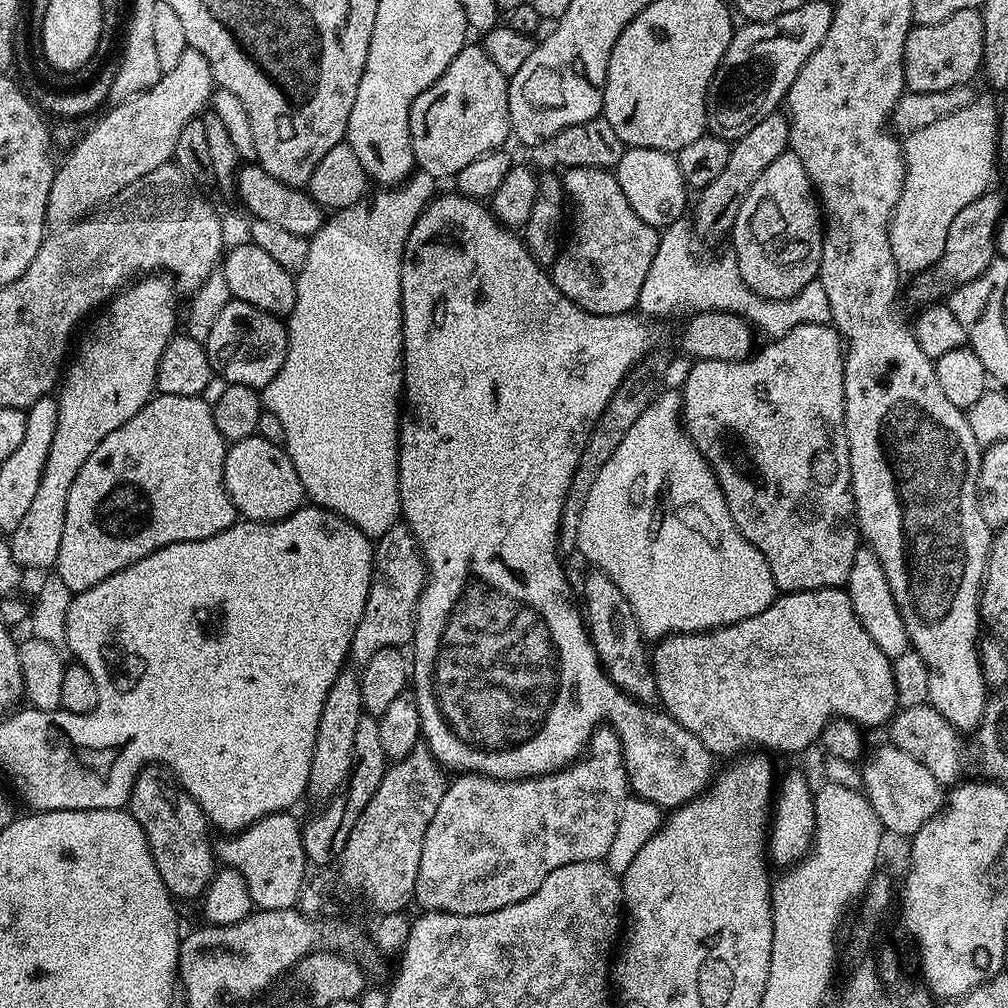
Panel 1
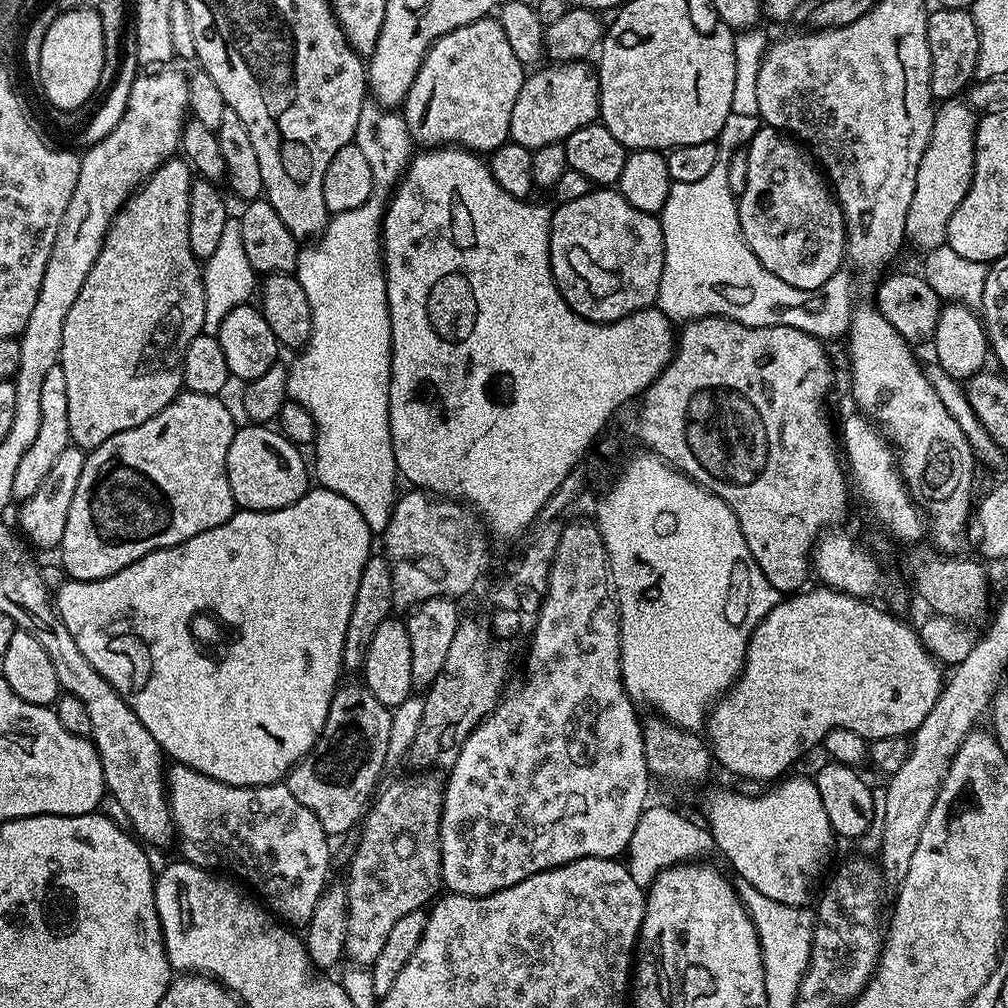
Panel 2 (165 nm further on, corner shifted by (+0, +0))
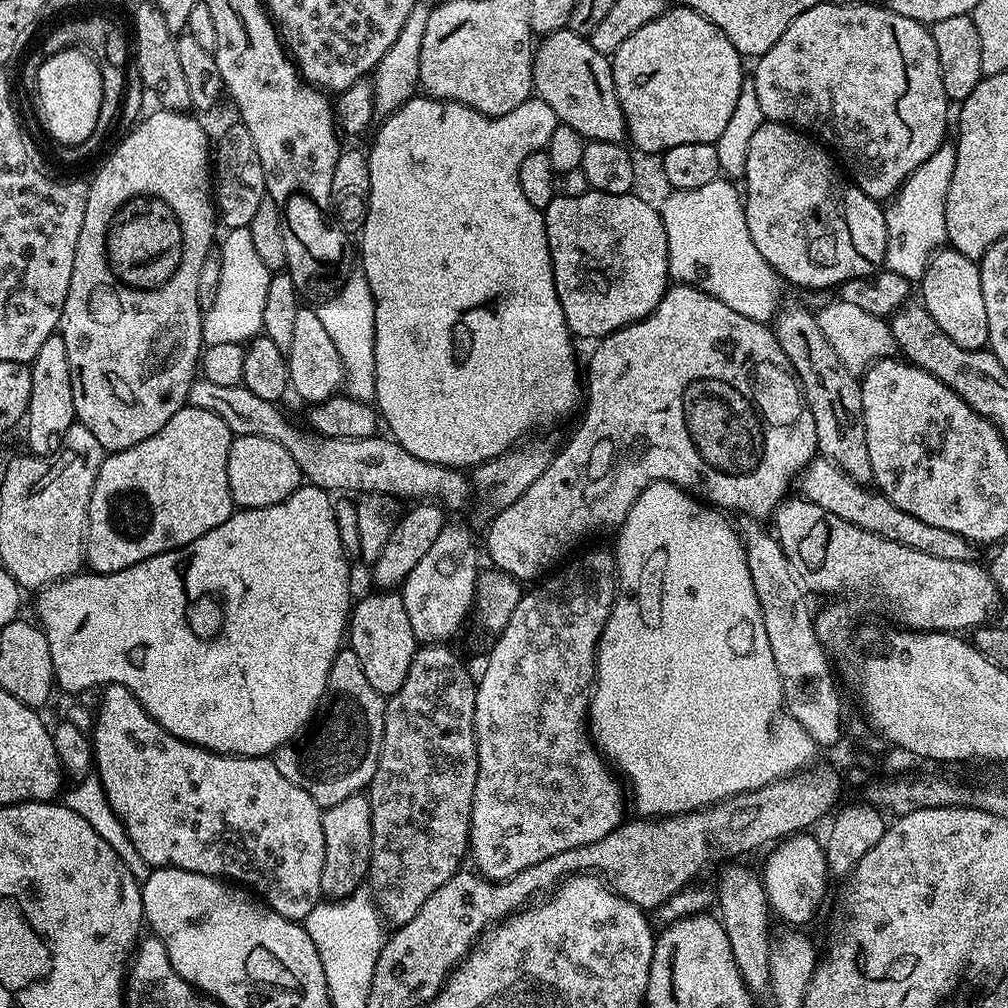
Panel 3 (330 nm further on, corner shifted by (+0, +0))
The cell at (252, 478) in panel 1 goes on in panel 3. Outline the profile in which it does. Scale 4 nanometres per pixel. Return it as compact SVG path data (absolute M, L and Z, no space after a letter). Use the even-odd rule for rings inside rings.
M237 436L233 439L226 462L228 485L233 505L241 508L265 508L282 502L301 487L302 475L298 463L277 441L254 436Z

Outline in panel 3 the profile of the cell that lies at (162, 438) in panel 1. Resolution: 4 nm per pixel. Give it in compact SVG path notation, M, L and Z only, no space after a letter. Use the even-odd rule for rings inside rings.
M185 406L178 410L178 414L174 414L174 418L170 418L170 422L166 422L166 426L162 426L162 430L158 430L158 434L138 442L138 446L130 446L121 452L107 453L98 470L98 478L94 478L94 490L90 494L88 530L84 533L84 558L87 567L92 567L89 569L96 574L126 570L146 558L186 546L190 542L194 542L194 538L202 538L202 534L206 534L206 530L214 530L214 526L222 526L222 522L226 522L226 518L230 518L234 511L228 475L226 474L228 451L233 439L233 432L227 428L226 422L218 414L211 413L209 410Z

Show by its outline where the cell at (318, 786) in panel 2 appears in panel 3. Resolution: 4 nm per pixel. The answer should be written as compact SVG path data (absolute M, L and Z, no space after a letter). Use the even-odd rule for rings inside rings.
M350 646L341 647L334 658L334 666L330 666L324 699L314 720L317 728L312 733L309 731L299 742L289 742L276 749L274 759L278 771L290 778L294 786L302 786L302 790L306 790L321 809L363 793L378 770L384 737L385 703L385 697L380 696L378 690L370 686L366 674L362 674L358 654L354 654Z

